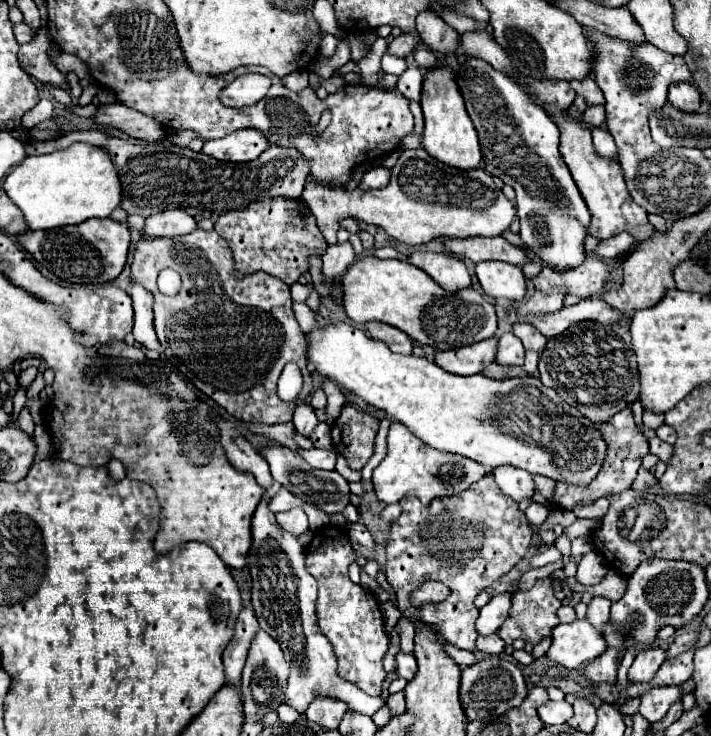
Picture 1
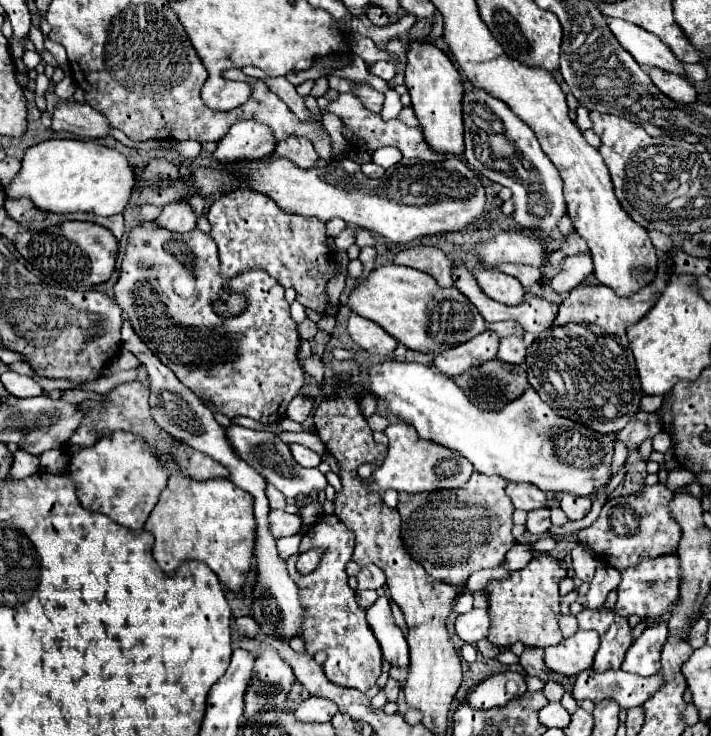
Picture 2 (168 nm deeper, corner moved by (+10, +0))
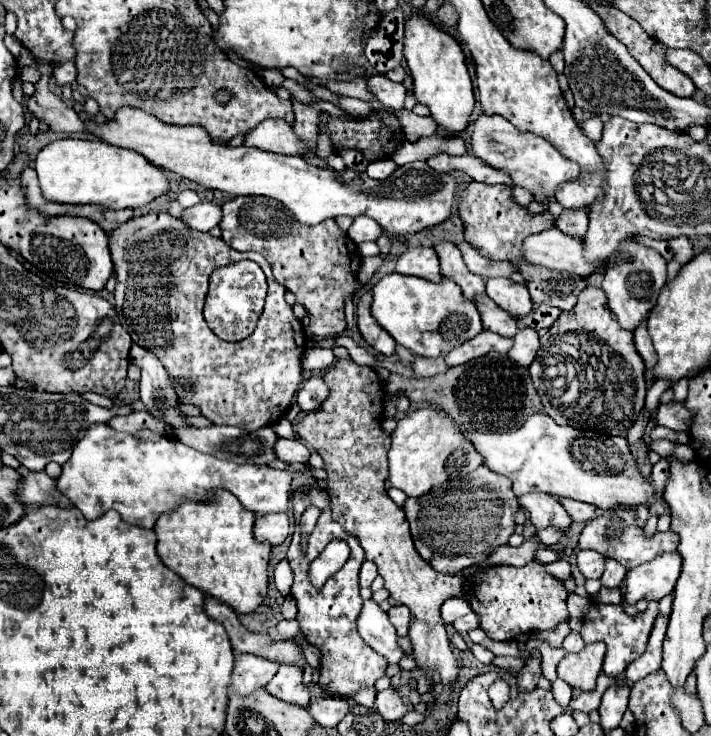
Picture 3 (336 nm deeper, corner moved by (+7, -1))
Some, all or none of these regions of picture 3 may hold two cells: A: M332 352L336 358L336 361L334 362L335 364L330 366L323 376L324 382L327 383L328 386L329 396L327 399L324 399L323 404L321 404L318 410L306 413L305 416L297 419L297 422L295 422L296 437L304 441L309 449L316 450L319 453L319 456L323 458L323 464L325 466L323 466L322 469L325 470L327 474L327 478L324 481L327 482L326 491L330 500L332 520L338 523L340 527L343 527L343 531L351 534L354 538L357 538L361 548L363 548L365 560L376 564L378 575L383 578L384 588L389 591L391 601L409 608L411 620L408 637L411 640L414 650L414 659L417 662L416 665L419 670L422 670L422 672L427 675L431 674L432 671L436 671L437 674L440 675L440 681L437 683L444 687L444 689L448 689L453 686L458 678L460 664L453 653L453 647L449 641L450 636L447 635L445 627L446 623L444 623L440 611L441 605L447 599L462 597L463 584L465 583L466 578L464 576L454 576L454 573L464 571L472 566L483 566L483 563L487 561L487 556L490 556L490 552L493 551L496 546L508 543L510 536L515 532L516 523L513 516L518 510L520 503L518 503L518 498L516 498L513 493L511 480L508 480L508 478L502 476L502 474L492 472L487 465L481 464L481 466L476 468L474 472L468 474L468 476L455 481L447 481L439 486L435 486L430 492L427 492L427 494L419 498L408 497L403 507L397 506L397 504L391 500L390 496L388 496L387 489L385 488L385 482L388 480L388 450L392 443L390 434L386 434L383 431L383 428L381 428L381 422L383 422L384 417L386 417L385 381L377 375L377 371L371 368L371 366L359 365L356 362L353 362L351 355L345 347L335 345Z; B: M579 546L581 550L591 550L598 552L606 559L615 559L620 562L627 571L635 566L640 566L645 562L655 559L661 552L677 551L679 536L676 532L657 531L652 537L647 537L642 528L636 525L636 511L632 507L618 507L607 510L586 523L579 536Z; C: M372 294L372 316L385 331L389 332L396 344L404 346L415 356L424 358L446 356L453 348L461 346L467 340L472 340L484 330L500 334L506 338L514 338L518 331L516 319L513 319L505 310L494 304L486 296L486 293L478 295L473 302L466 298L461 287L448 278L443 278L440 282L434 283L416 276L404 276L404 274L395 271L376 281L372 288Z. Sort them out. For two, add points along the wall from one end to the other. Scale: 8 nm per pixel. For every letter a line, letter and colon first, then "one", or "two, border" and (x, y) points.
A: two, border (402, 507), (416, 551), (434, 569), (452, 575)
B: one
C: two, border (472, 302), (475, 304), (476, 310), (480, 315), (481, 325), (484, 329)

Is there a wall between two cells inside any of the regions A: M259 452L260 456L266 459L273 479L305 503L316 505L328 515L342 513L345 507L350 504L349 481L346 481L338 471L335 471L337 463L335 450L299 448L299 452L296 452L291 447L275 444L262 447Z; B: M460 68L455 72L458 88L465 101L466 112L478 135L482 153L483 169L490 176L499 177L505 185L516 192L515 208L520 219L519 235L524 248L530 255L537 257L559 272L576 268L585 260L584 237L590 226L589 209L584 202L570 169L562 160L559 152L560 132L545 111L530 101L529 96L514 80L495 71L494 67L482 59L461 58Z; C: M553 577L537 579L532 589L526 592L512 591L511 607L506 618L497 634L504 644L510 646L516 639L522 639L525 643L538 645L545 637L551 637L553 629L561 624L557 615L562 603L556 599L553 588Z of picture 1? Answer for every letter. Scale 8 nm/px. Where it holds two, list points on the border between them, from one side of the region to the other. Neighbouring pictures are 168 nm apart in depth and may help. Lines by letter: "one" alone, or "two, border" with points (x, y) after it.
A: two, border (299, 452), (315, 468), (334, 470)
B: one
C: one

